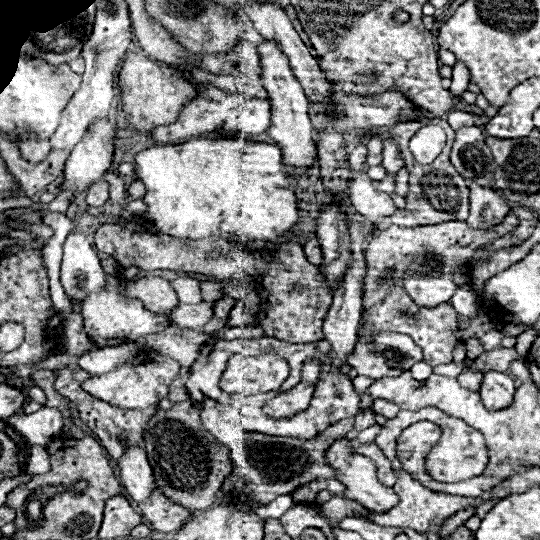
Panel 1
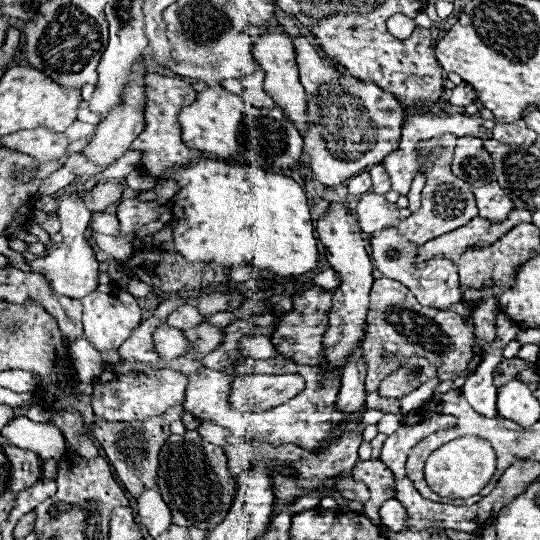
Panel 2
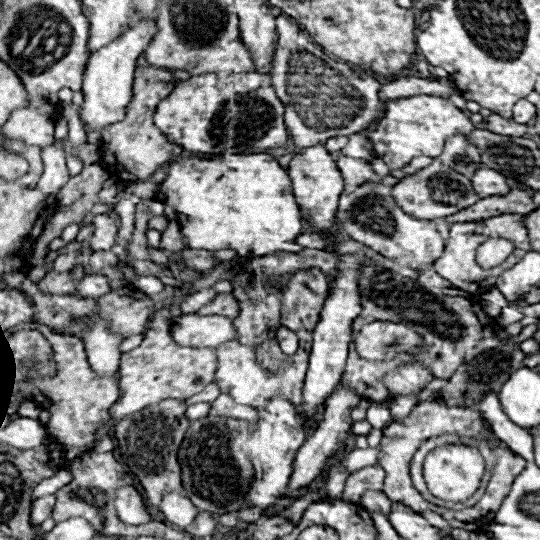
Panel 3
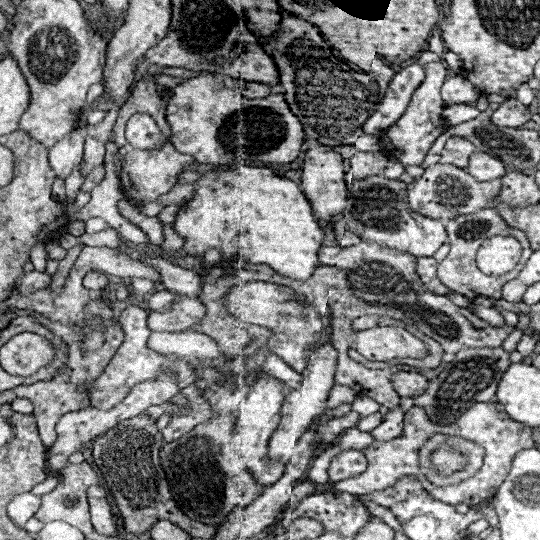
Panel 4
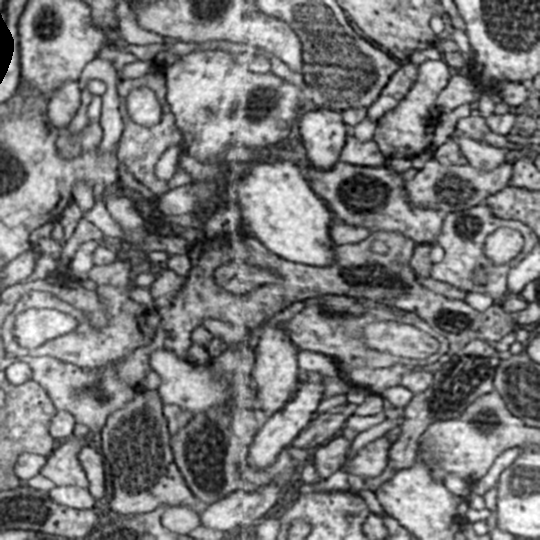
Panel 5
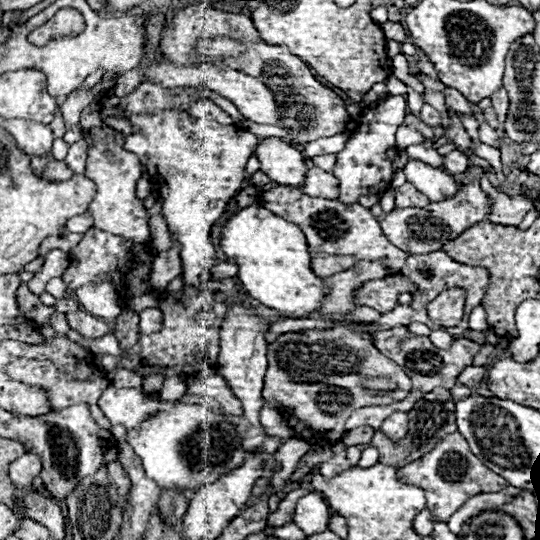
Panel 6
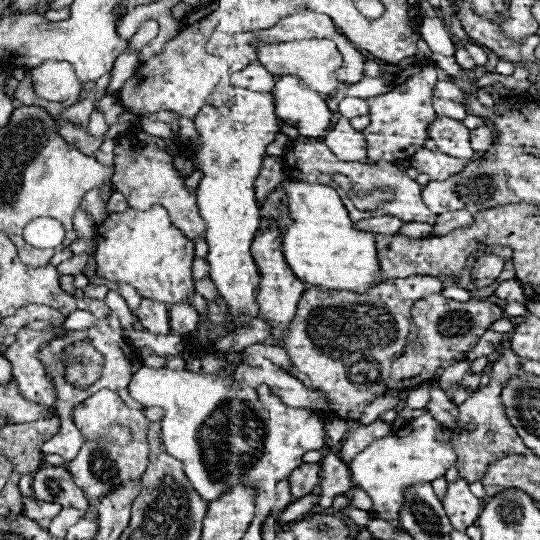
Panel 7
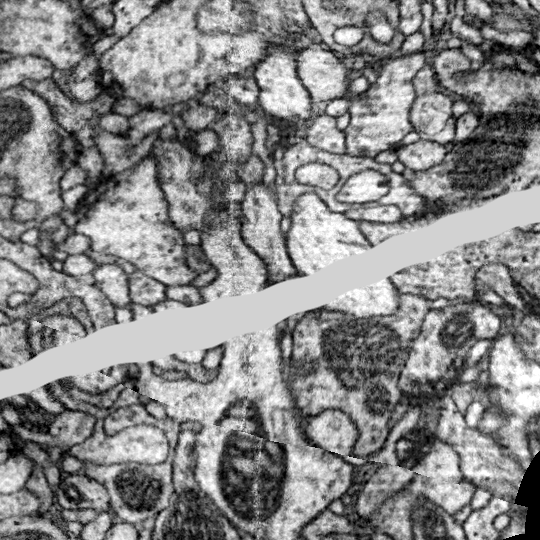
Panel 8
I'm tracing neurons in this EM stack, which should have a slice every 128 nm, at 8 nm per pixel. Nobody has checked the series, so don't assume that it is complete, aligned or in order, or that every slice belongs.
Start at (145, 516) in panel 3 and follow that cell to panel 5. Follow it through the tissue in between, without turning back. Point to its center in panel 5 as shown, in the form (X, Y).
(91, 460)

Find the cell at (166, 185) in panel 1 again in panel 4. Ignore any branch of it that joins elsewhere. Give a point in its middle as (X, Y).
(251, 214)

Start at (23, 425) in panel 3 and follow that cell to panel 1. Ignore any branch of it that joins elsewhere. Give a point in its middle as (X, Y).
(38, 429)

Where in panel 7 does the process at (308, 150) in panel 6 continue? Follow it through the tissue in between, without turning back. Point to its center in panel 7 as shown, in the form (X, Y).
(349, 107)

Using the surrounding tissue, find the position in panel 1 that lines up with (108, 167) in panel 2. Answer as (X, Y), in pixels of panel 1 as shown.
(101, 157)

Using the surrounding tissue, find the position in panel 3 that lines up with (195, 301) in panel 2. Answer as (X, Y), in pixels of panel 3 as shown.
(210, 279)

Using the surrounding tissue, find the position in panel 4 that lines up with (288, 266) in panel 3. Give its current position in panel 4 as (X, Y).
(273, 279)

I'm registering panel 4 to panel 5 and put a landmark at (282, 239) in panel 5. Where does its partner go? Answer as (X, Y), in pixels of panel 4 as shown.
(288, 261)

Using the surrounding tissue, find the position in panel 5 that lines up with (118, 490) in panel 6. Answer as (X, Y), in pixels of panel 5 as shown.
(157, 446)

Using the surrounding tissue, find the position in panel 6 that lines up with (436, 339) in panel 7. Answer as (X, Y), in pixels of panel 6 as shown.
(408, 373)

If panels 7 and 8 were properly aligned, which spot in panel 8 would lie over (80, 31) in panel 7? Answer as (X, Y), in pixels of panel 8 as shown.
(67, 12)

